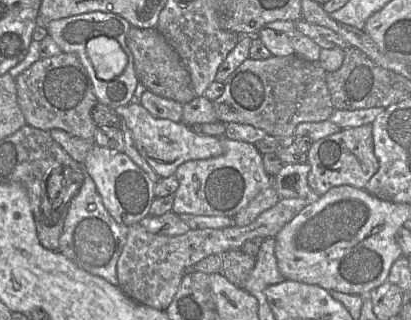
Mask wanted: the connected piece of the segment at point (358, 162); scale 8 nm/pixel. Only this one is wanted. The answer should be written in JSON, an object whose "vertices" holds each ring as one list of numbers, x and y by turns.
{"vertices":[[372,125,341,129,315,141,307,152,307,162,311,167,307,177,308,184,315,196,322,196,331,188,342,185,366,188,379,169,379,161,374,154]]}

